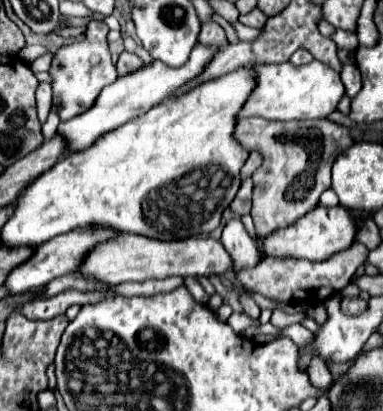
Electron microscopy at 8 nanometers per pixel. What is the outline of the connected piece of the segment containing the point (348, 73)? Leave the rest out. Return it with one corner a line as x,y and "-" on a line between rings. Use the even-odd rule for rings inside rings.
346,64
340,74
342,74
342,82
344,82
344,86
346,86
348,98
354,98
354,96
360,92
360,88
362,88
362,76
360,76
358,68

